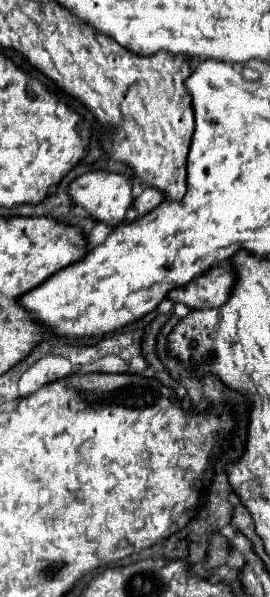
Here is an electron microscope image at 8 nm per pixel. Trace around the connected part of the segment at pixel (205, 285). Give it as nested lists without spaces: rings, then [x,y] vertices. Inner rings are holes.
[[[228,264],[212,266],[208,272],[190,280],[184,288],[176,288],[168,294],[172,302],[184,302],[190,308],[216,308],[228,300],[230,288],[234,284],[234,272]]]

